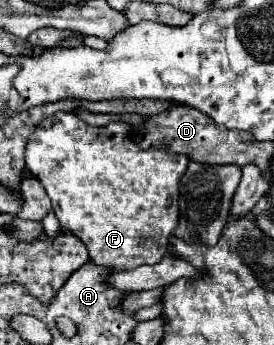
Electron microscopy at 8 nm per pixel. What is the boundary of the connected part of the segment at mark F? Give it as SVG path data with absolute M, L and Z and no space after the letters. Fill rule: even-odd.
M56 112L38 126L26 150L26 168L34 176L38 176L38 180L42 180L52 200L52 208L60 220L60 226L80 236L90 252L90 260L110 270L134 270L136 266L156 264L164 258L164 254L168 252L170 234L178 226L180 178L190 162L190 156L186 154L138 150L138 144L130 140L130 132L130 126L124 122L112 122L104 128L94 128L82 122L72 112ZM92 130L100 132L106 140L112 140L112 144L94 144Z

